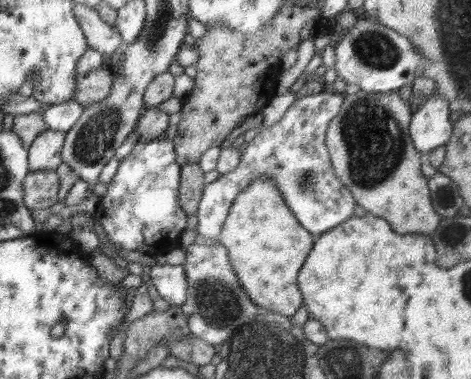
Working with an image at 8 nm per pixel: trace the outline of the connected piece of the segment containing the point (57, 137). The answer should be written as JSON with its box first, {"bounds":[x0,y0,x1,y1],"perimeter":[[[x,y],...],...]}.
{"bounds":[28,130,65,170],"perimeter":[[[46,130],[29,145],[28,169],[56,170],[62,165],[62,149],[65,133],[62,131]]]}

